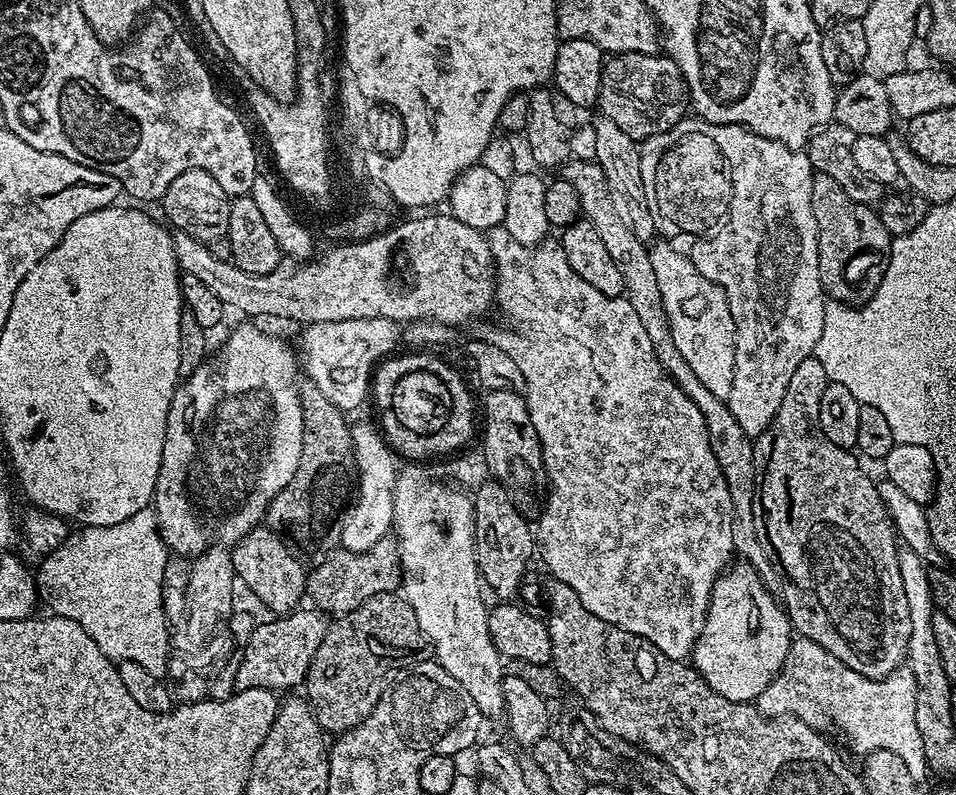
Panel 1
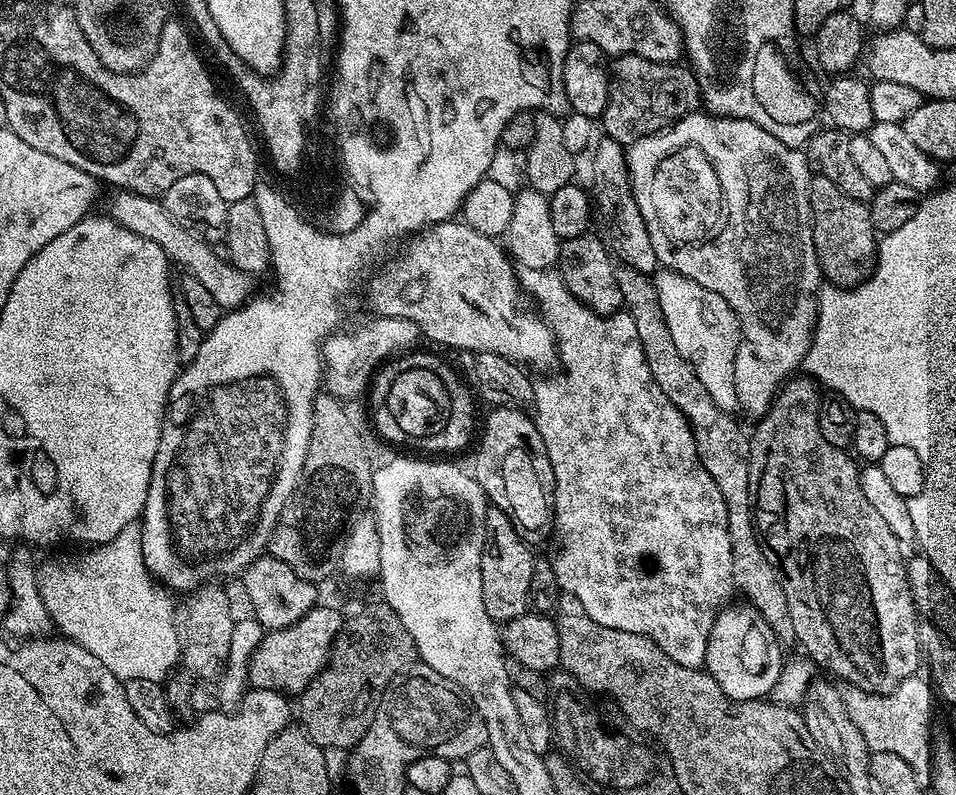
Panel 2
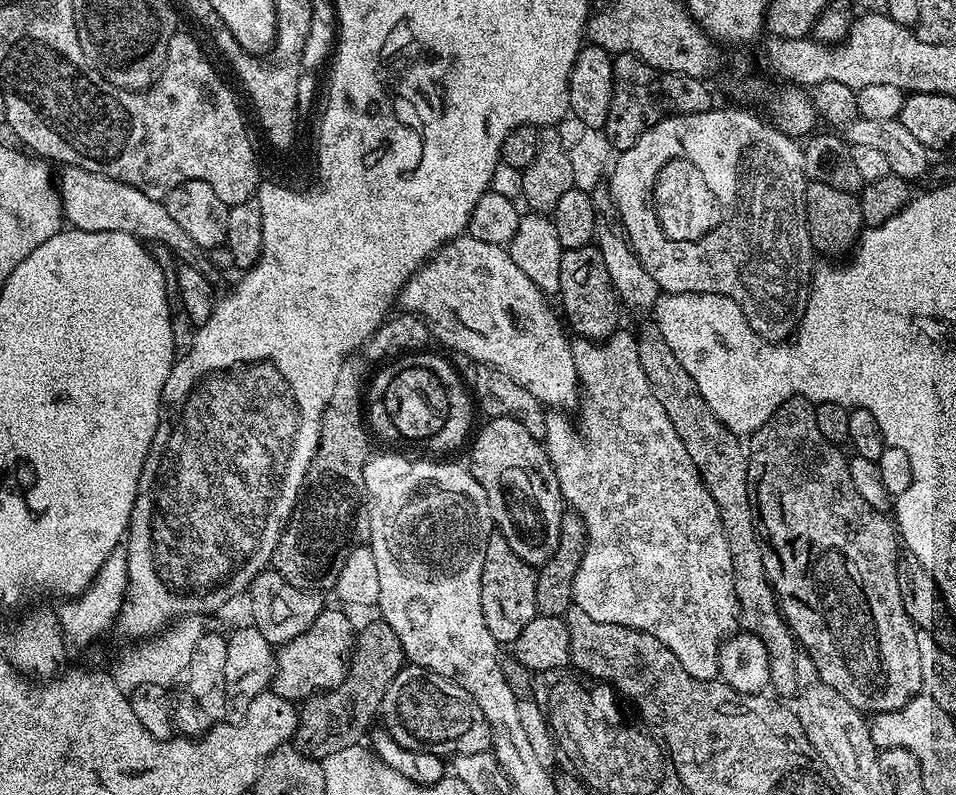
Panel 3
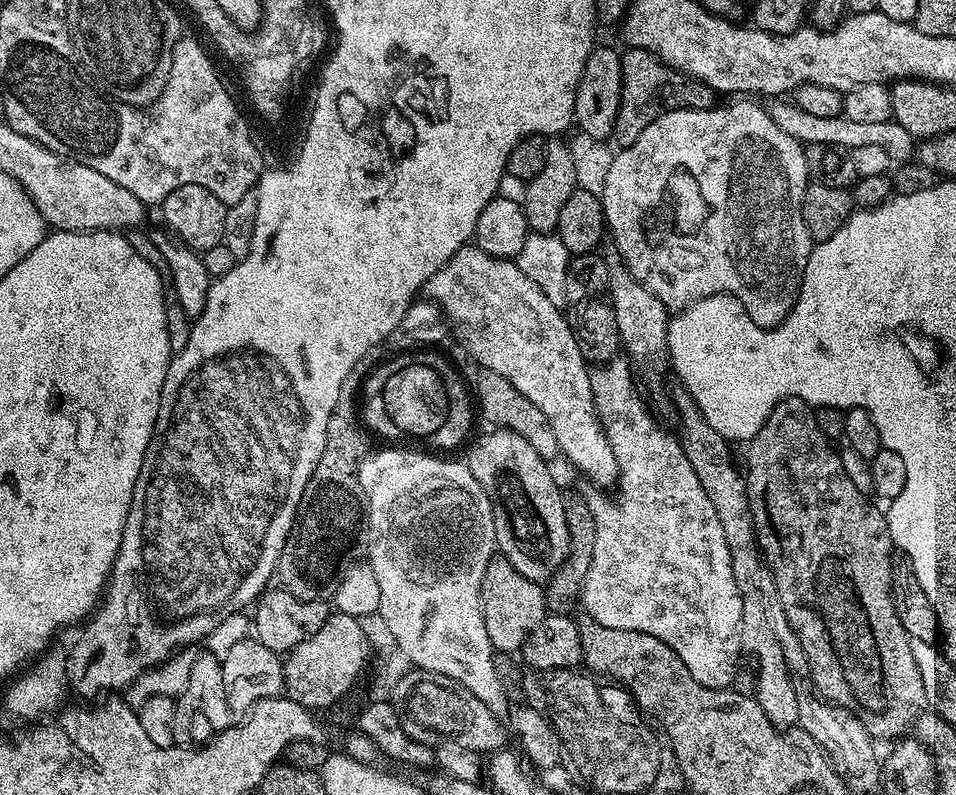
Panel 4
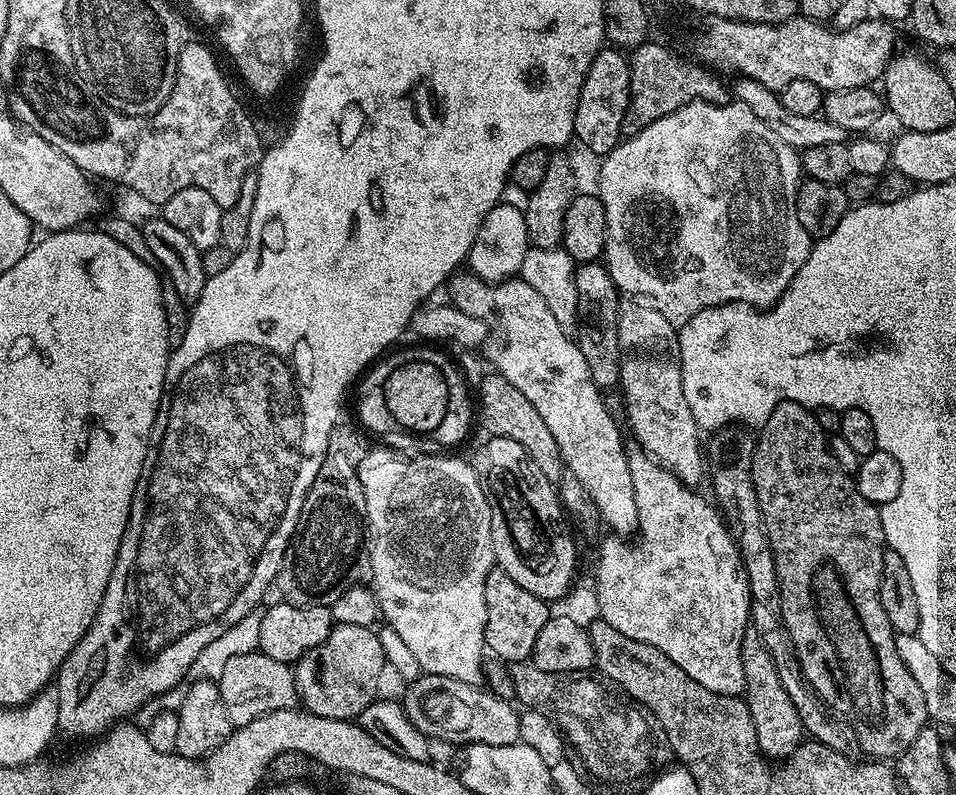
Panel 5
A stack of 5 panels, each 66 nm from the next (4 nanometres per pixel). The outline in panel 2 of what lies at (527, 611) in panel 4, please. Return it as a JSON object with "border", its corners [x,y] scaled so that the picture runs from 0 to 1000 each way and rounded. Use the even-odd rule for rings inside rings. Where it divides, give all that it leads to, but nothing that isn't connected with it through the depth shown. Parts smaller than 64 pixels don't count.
{"border":[[[512,638],[506,648],[508,683],[504,692],[504,752],[508,757],[508,772],[526,787],[553,769],[553,750],[562,728],[563,707],[556,701],[553,681],[525,647],[525,642]]]}

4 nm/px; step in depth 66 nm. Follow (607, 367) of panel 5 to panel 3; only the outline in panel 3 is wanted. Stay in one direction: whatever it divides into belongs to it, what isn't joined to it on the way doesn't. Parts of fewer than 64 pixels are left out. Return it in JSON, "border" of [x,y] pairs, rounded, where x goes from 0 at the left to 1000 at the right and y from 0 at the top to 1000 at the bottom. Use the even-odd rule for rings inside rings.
{"border":[[[614,307],[613,309],[609,309],[608,312],[592,312],[590,314],[590,318],[588,319],[588,330],[586,331],[586,333],[588,335],[588,345],[586,346],[586,365],[584,369],[584,377],[587,377],[587,380],[590,381],[591,394],[589,392],[589,396],[592,399],[592,403],[592,396],[594,396],[595,404],[593,403],[593,406],[596,410],[596,406],[598,406],[599,413],[604,416],[603,420],[610,426],[621,428],[624,430],[635,428],[641,418],[645,416],[646,408],[644,408],[644,401],[647,400],[650,389],[646,386],[646,374],[644,371],[644,366],[642,365],[642,360],[638,355],[638,345],[634,345],[634,330],[630,330],[630,319],[619,307]]]}

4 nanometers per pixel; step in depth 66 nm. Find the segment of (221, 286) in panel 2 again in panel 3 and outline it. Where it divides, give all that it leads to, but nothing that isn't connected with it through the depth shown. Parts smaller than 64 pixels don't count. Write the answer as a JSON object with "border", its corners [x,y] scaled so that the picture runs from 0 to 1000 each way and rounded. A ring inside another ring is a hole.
{"border":[[[68,210],[64,216],[67,218],[64,221],[62,218],[61,221],[63,263],[67,265],[68,278],[74,286],[95,292],[136,294],[142,302],[156,308],[174,309],[184,321],[185,328],[191,330],[198,337],[208,342],[219,341],[217,321],[204,307],[202,299],[178,274],[172,252],[162,252],[132,229],[123,229],[119,224],[111,224],[107,219],[98,219],[85,211]]]}

